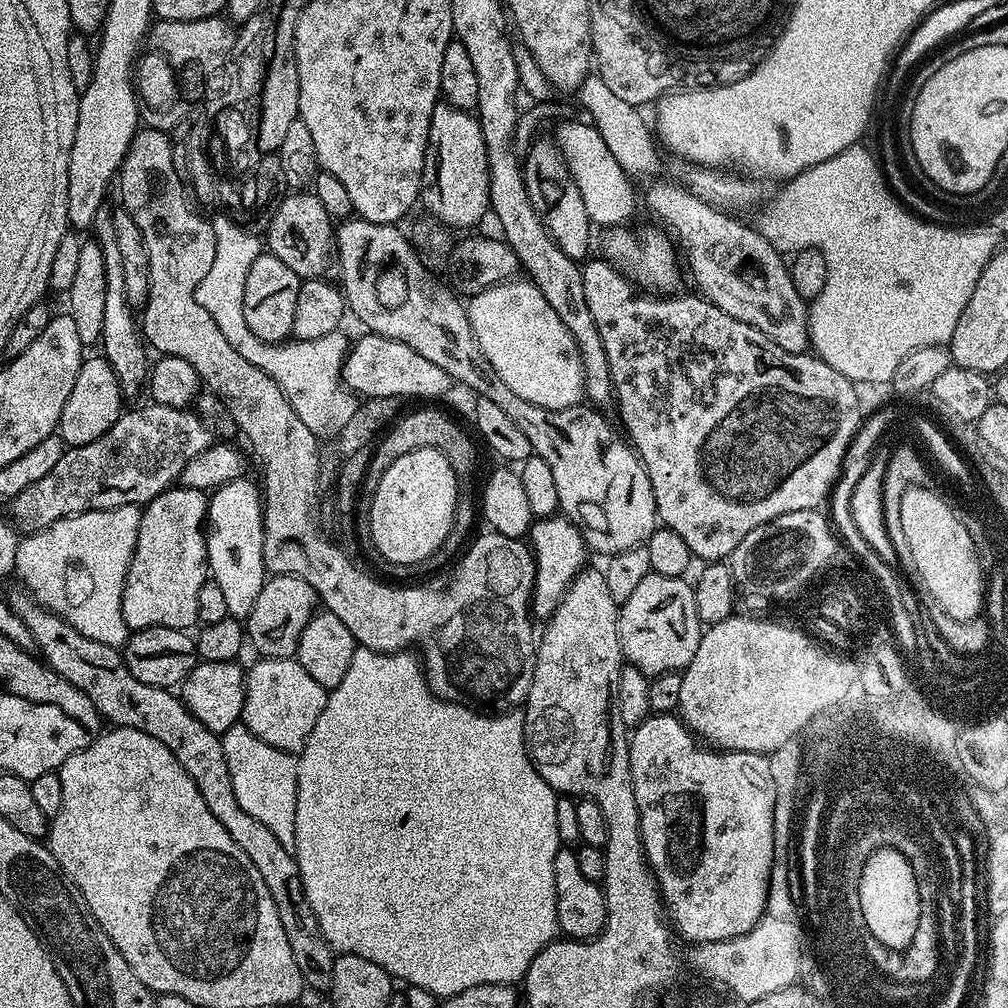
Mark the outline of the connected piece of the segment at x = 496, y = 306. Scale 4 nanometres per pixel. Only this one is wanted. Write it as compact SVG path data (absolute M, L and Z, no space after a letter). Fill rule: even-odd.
M512 278L507 282L493 284L491 288L485 292L477 292L471 297L472 301L467 301L467 314L469 322L472 324L472 332L475 336L479 351L488 361L489 367L494 375L502 380L510 390L514 390L514 394L518 394L518 398L522 398L526 402L534 402L543 408L571 408L581 403L584 396L584 367L580 361L580 351L576 345L576 339L570 334L570 330L566 330L566 326L562 322L562 318L558 318L558 314L554 314L554 310L550 310L550 302L546 302L546 298L542 298L542 294L536 289L535 284L527 279L516 280L520 278Z

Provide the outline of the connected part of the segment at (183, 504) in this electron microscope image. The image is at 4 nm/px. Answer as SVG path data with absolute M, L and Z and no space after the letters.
M173 486L148 501L141 511L136 548L132 552L132 561L128 563L128 576L124 580L124 593L122 594L122 614L129 629L166 626L188 630L191 629L191 624L197 623L198 590L202 590L204 581L210 576L206 539L208 501L209 497L203 491Z

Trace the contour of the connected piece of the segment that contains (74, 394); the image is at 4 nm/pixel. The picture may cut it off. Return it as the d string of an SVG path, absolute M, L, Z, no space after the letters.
M89 355L78 370L78 378L74 378L74 390L70 390L70 398L66 398L66 406L62 406L62 414L58 425L58 435L65 445L79 446L94 442L106 430L116 425L116 419L122 415L122 393L120 383L103 355Z

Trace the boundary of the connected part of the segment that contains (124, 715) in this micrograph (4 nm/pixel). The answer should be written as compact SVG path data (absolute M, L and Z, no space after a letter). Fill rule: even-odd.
M19 591L7 593L6 599L14 614L18 614L22 622L26 622L26 630L30 630L43 663L60 675L66 683L73 684L94 705L107 723L109 720L109 725L142 730L142 734L158 738L158 742L162 742L166 750L174 754L182 770L190 774L194 786L198 786L210 814L214 814L214 818L222 822L226 834L230 834L230 838L238 842L246 858L254 862L254 870L262 874L262 882L266 882L266 890L270 890L270 898L274 898L274 906L278 906L282 930L286 930L290 950L294 950L294 962L298 962L298 970L305 985L309 989L316 989L317 992L327 993L334 978L336 956L323 936L311 927L304 928L304 920L292 901L292 884L294 888L298 880L296 857L286 846L282 846L282 842L278 842L278 838L271 830L262 826L262 822L258 822L249 812L242 810L234 794L223 739L210 731L205 724L198 722L198 718L190 714L183 699L175 691L138 682L138 678L130 674L123 655L113 645L86 638L86 634L74 630L74 626L67 624L61 616L56 616L48 608L37 604L27 591Z

